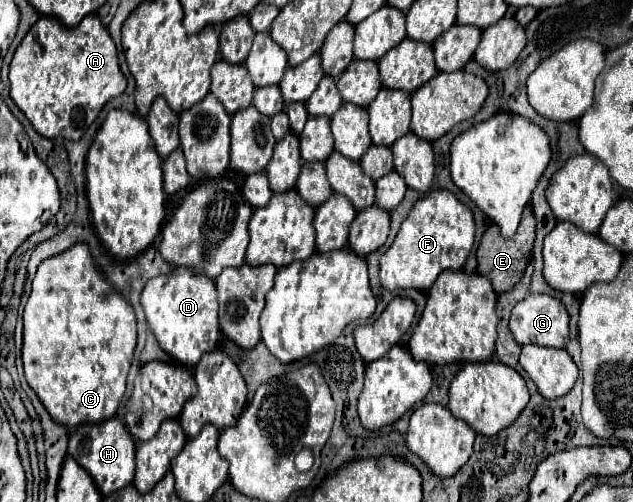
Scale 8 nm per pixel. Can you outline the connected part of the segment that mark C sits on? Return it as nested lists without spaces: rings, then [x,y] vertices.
[[[75,244],[39,264],[23,320],[25,378],[53,422],[79,426],[113,418],[133,360],[135,314],[99,274],[87,244]]]

